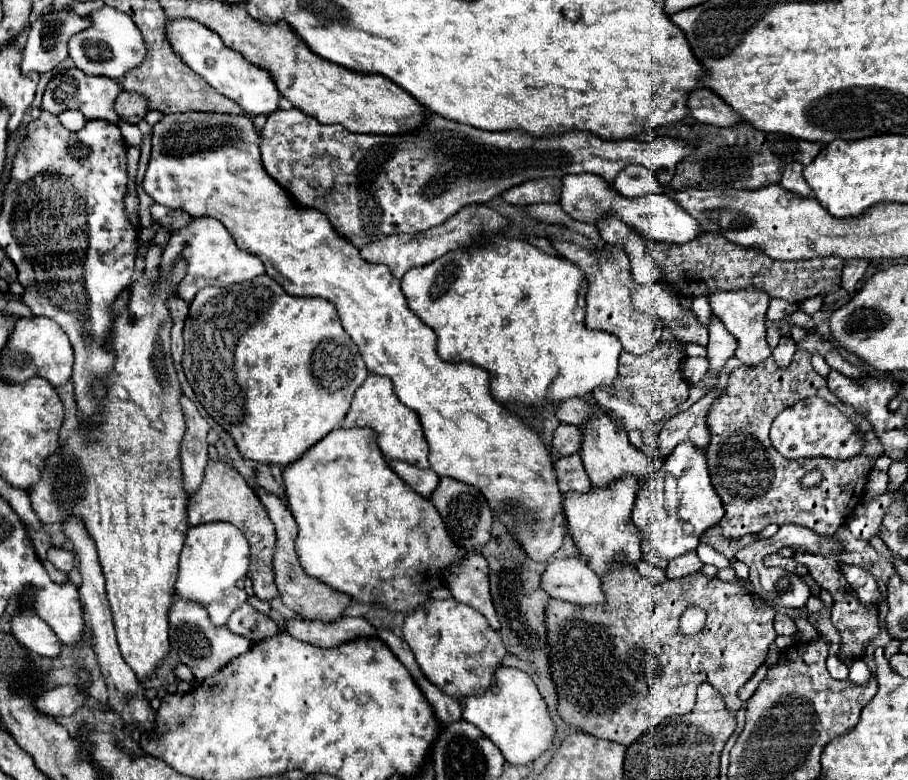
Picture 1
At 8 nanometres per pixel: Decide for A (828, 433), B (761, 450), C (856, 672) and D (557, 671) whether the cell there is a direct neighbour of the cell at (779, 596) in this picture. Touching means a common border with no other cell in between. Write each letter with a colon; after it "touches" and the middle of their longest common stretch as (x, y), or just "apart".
A: apart
B: touches (802, 527)
C: apart
D: touches (772, 602)

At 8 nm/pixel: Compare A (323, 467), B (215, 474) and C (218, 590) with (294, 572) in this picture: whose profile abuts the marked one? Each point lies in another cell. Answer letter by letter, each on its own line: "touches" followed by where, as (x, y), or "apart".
A: touches (299, 559)
B: touches (275, 539)
C: apart

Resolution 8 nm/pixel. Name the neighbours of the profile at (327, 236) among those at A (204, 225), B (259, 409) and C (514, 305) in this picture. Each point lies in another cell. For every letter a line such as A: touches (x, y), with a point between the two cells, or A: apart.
A: touches (233, 238)
B: touches (336, 311)
C: touches (437, 351)

